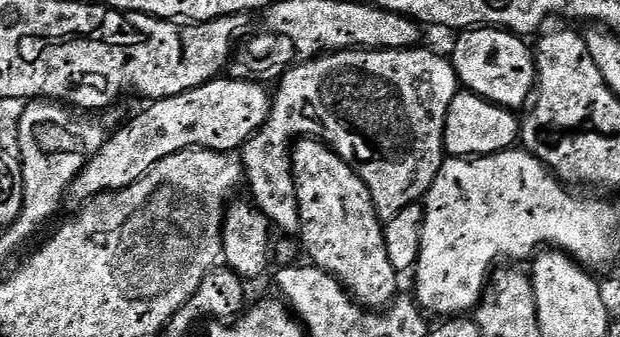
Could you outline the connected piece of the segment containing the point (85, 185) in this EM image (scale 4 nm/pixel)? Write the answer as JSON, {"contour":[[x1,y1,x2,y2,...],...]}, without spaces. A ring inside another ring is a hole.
{"contour":[[215,78,184,94,147,103,145,105,147,108,139,116,132,117,119,132,111,131,107,135,102,149,86,163,84,170,70,185,69,199,71,201,74,199,75,205,81,206,101,192,115,192,132,186,141,176,148,174,148,170,152,170,156,162,189,148,210,148,213,152,223,154,237,153,242,145,262,128,262,124,270,116,272,96,269,91,265,92,262,88,265,87,253,80]]}

